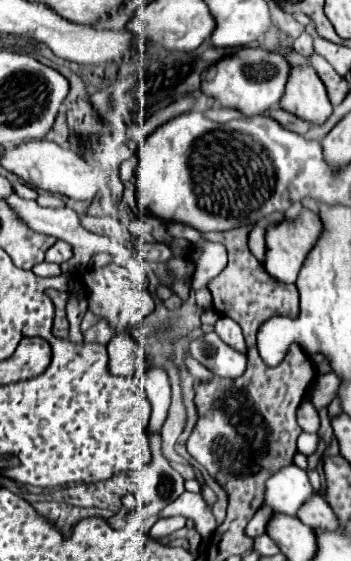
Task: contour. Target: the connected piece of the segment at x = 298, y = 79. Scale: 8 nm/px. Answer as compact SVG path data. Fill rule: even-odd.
M292 68L280 106L310 124L324 124L334 110L326 86L314 68Z

